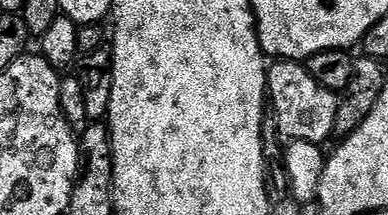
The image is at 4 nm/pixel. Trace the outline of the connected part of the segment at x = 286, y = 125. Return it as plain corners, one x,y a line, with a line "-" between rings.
275,60
266,70
266,91
269,108
278,124
279,138
322,145
335,136
339,94
328,91
328,87
320,87
320,83
308,75
303,62

